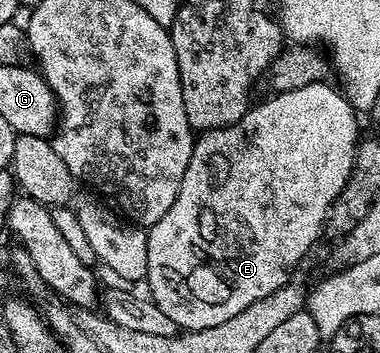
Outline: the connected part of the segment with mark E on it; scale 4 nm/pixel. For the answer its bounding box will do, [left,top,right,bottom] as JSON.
[147,81,359,331]

